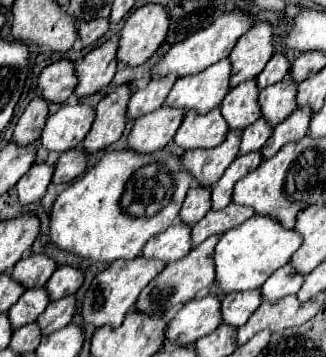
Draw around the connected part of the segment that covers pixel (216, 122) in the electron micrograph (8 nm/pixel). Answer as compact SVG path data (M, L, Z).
M213 108L207 114L193 114L187 112L183 122L173 138L173 142L187 150L187 148L215 148L227 136L227 122L221 116L219 108Z

